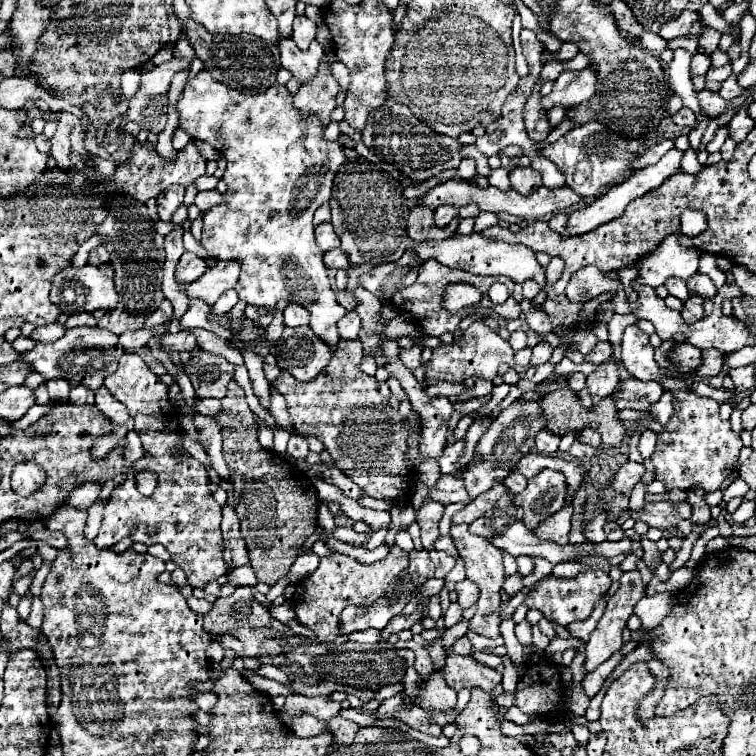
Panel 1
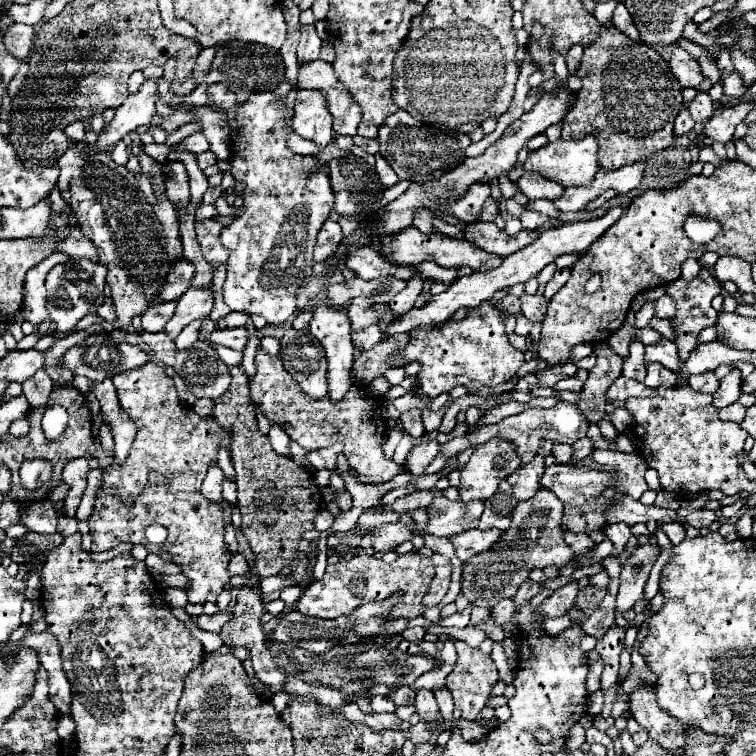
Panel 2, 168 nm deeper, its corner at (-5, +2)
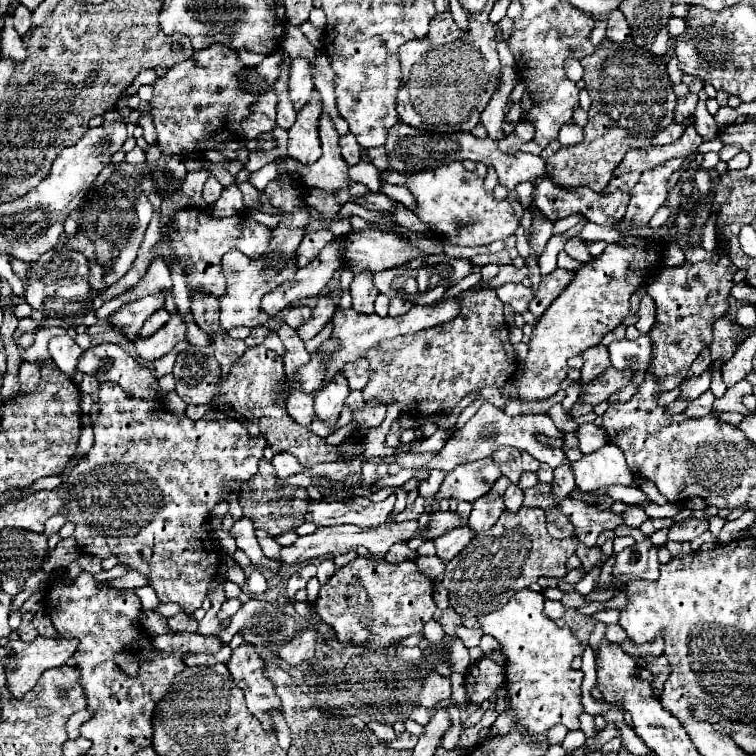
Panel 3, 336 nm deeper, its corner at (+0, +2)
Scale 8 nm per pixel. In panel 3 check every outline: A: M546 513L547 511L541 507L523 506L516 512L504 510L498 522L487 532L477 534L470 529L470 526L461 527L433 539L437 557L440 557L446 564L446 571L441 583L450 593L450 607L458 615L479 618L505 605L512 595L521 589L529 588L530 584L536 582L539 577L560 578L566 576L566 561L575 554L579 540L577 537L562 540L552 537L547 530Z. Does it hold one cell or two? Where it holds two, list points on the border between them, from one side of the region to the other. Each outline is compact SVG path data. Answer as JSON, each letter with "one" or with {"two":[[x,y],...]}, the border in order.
{"A":{"two":[[477,534],[460,552],[445,562]]}}

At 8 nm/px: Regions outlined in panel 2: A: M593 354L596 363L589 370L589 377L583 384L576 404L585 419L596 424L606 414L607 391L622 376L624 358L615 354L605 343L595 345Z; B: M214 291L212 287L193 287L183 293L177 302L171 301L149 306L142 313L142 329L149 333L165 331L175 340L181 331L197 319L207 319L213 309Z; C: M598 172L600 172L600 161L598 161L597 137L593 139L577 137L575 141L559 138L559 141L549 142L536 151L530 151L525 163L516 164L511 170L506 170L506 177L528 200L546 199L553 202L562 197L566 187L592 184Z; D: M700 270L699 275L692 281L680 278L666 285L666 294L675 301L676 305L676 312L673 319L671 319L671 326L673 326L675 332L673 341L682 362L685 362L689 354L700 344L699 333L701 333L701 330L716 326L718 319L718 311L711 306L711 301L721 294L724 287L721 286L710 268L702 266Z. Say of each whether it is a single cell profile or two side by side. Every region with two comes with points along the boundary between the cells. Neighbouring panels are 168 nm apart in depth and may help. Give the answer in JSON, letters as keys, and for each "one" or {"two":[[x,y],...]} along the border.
{"A":"one","B":{"two":[[176,302],[173,313],[164,324],[163,330]]},"C":{"two":[[516,184],[526,172],[536,172],[565,187]]},"D":"one"}

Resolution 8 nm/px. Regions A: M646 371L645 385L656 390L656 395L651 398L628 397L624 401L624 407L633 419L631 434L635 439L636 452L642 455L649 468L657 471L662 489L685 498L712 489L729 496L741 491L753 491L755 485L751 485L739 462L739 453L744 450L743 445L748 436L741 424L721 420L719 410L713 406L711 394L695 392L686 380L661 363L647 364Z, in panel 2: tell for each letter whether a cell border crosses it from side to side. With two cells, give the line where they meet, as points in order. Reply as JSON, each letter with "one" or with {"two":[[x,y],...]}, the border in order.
{"A":"one"}

